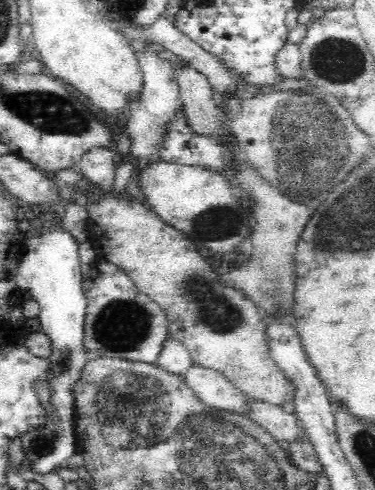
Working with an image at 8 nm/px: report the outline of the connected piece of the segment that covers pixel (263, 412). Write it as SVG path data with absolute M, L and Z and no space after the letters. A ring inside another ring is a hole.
M252 402L253 421L262 427L278 444L312 444L305 426L295 413L288 414L278 405Z

